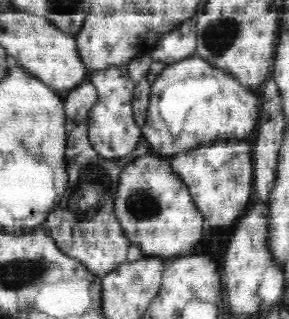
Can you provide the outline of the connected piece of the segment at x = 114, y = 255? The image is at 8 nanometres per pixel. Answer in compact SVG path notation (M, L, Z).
M88 80L63 94L64 109L67 115L66 130L66 172L68 187L58 201L57 207L48 214L43 228L46 234L54 238L58 249L64 254L76 258L90 270L103 278L121 263L127 261L131 240L124 232L117 217L94 217L94 213L104 211L106 205L116 200L121 174L129 165L130 156L105 159L92 147L90 140L91 109L99 102L96 86Z

